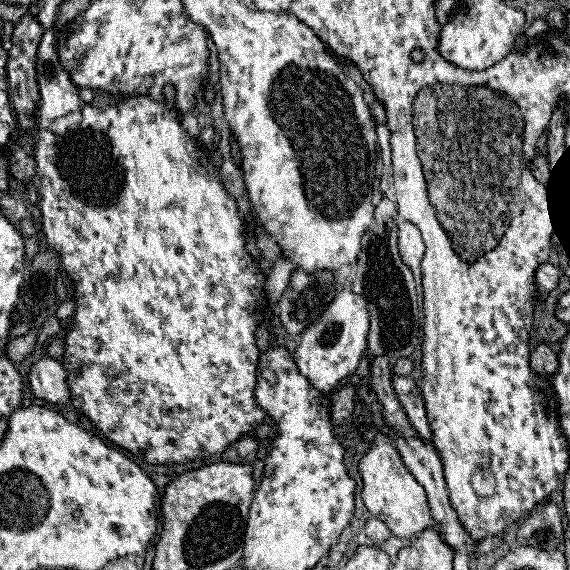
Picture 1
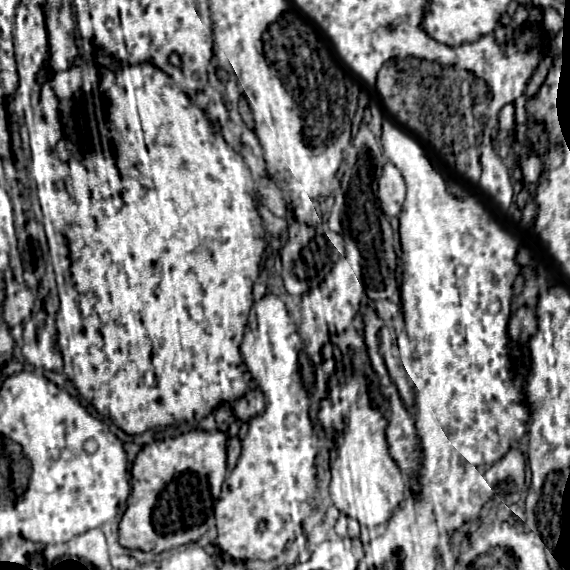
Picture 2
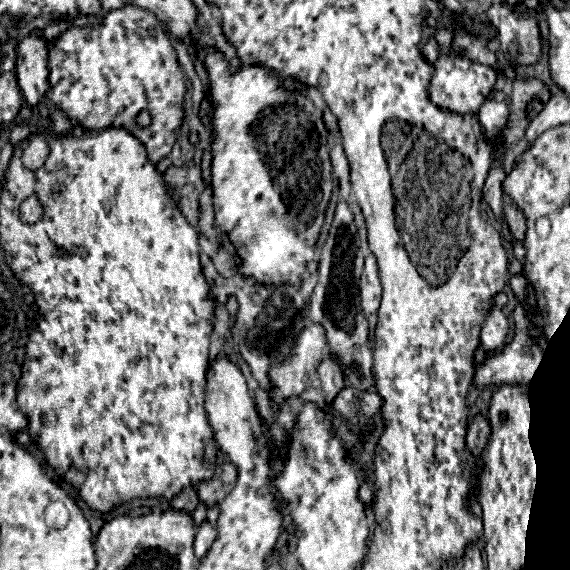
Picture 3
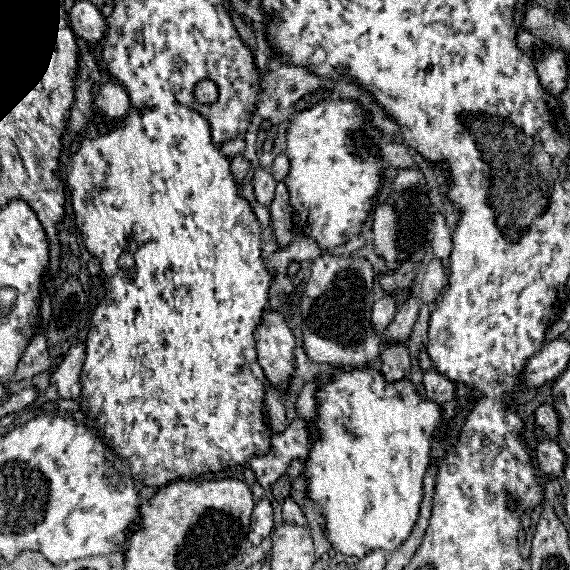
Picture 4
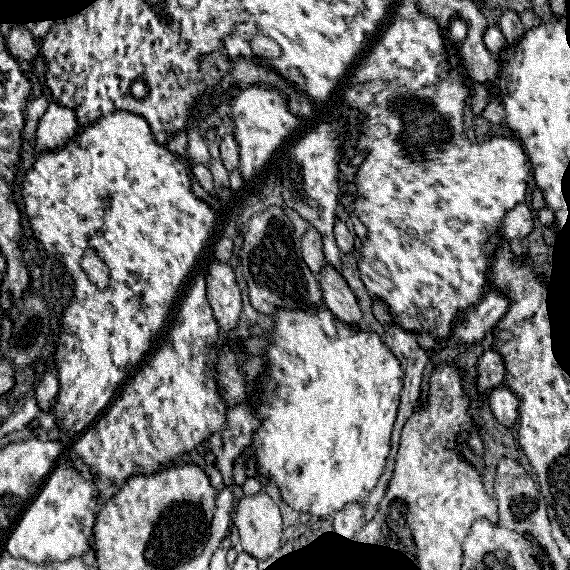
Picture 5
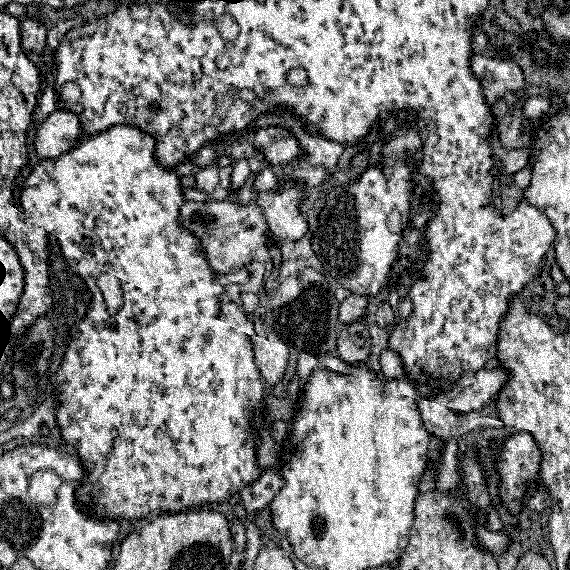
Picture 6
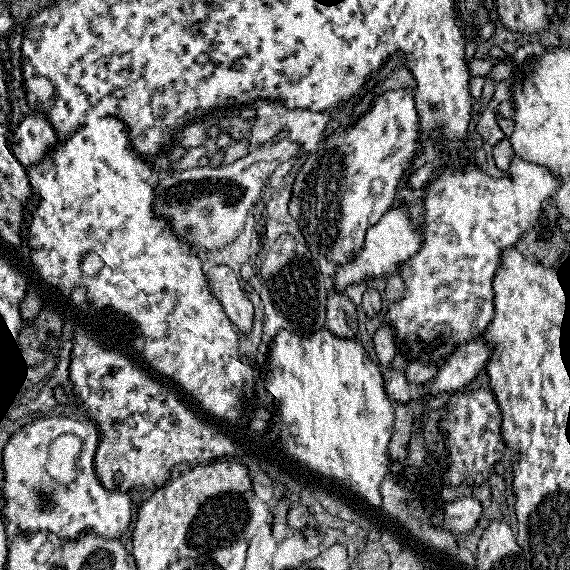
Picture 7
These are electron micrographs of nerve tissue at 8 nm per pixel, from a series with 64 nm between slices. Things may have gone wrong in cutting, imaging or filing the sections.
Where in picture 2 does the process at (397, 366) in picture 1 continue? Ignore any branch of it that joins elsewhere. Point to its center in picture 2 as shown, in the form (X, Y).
(387, 310)

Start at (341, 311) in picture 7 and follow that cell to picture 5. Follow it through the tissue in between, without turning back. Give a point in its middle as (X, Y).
(340, 297)

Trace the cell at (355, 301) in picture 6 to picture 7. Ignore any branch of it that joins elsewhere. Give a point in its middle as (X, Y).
(392, 240)

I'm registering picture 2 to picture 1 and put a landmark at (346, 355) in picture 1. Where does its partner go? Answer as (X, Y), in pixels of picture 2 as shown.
(341, 318)

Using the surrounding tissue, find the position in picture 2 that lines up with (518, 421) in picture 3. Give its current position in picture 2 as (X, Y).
(563, 315)

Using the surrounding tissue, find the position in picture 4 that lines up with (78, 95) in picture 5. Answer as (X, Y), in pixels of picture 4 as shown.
(135, 77)

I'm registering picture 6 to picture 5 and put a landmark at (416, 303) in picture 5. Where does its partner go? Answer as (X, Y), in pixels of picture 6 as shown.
(428, 364)

